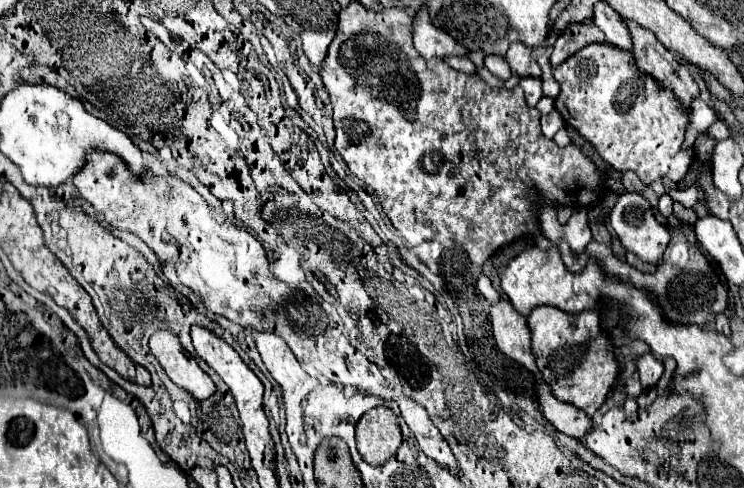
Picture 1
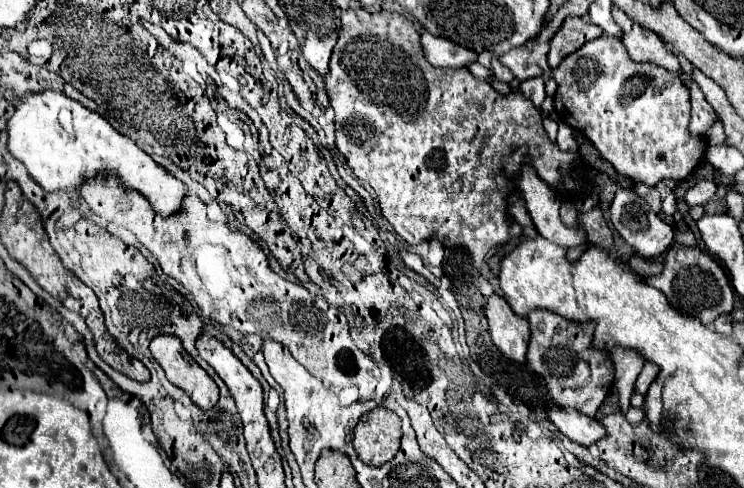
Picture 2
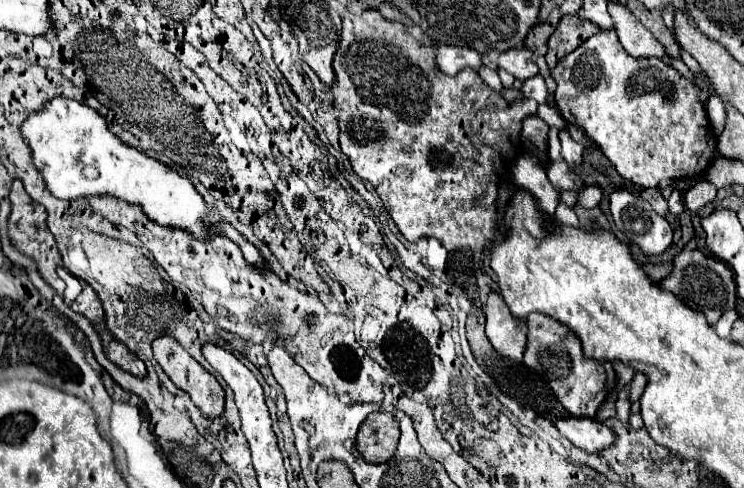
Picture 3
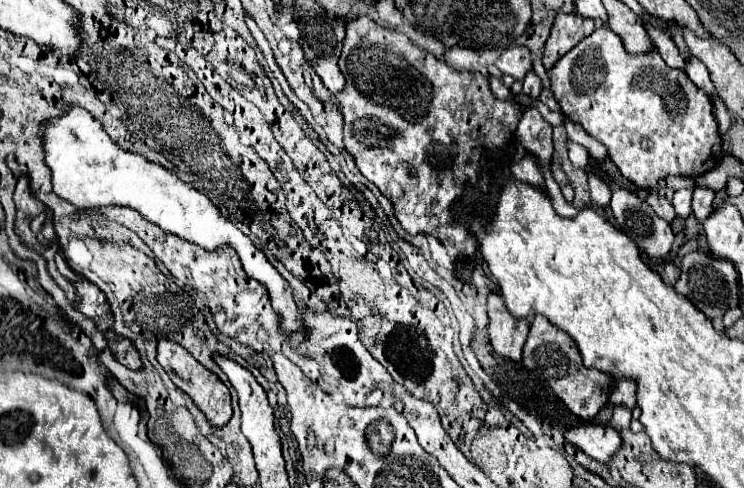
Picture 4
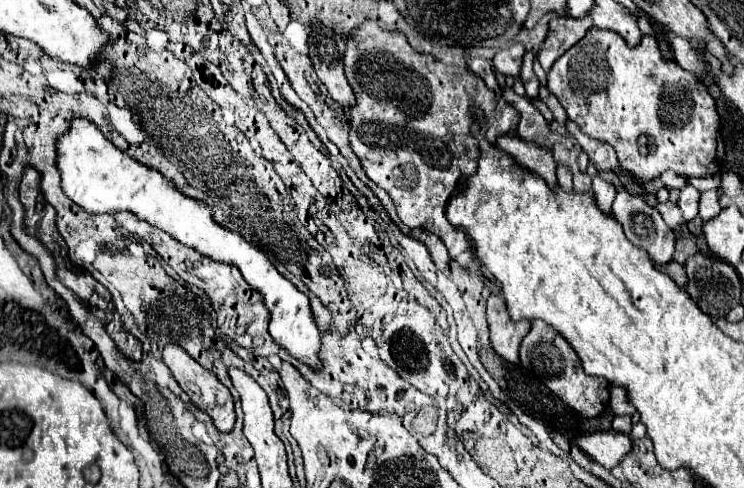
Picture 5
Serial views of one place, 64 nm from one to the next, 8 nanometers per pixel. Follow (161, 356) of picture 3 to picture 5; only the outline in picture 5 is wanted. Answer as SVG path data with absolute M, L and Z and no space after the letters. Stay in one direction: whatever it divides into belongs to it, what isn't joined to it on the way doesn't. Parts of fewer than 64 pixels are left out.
M168 344L164 350L162 350L162 360L164 364L170 368L172 376L176 378L176 382L180 384L180 388L190 396L192 404L196 404L200 410L204 410L212 420L214 420L214 426L228 434L232 432L234 428L234 422L236 422L236 412L234 412L234 404L232 404L232 394L228 392L228 388L216 378L214 372L202 368L184 348L180 346L174 346L174 344Z

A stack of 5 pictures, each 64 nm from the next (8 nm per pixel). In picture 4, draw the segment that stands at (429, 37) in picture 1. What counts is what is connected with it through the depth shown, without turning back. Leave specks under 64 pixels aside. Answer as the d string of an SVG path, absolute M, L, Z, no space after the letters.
M452 48L452 50L448 50L448 52L446 52L446 56L444 56L444 62L446 62L446 64L450 64L452 68L456 68L456 70L480 72L486 80L490 80L490 74L488 74L486 66L478 62L478 54L470 56L466 48Z

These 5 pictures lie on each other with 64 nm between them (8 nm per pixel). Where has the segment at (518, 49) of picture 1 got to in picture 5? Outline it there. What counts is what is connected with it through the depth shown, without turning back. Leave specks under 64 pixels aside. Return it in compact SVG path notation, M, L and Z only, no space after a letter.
M514 44L514 46L510 46L510 48L500 50L500 52L492 58L492 64L494 64L494 68L496 68L500 74L518 78L520 66L522 66L522 56L524 56L524 46L522 46L522 44Z

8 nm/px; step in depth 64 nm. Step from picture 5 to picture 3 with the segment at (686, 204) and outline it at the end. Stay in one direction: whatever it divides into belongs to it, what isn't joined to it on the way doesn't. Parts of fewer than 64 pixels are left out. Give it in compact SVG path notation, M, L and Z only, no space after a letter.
M674 190L668 198L668 206L670 206L670 212L672 214L682 214L686 210L686 200L684 200L684 194L680 190Z

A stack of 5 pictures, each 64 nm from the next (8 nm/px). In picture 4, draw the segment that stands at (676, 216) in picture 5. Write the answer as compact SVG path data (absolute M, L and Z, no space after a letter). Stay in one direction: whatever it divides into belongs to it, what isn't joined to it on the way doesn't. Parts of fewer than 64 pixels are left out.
M650 192L650 196L648 196L646 202L648 202L648 204L652 206L652 210L654 210L660 218L664 218L666 222L672 222L672 220L676 218L676 210L674 210L674 206L672 206L666 198L658 198L656 192Z

